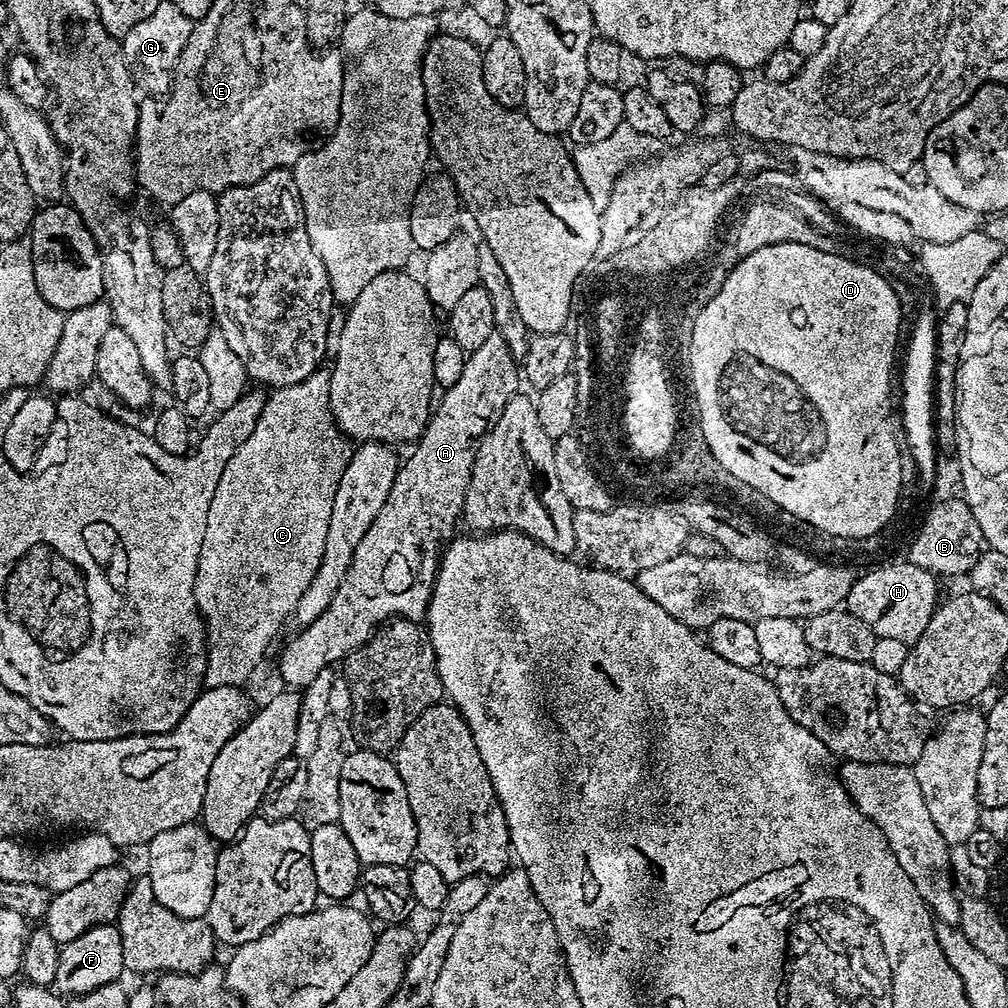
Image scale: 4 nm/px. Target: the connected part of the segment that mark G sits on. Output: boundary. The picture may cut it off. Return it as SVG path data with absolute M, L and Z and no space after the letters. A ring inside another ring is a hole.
M160 2L156 9L149 11L122 37L120 54L132 76L133 85L141 93L149 92L152 96L163 97L172 91L172 69L182 54L186 42L192 33L193 21L178 14L167 2ZM141 88L141 89L140 89Z

